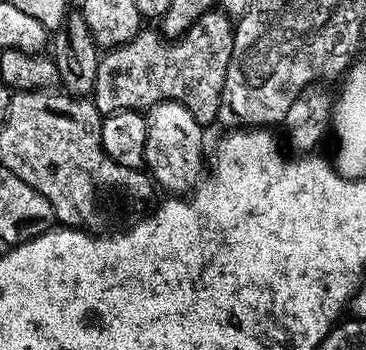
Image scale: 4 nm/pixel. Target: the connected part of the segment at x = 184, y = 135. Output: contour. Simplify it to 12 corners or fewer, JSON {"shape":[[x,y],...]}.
{"shape":[[178,102],[146,113],[145,163],[171,194],[205,170],[204,127]]}

